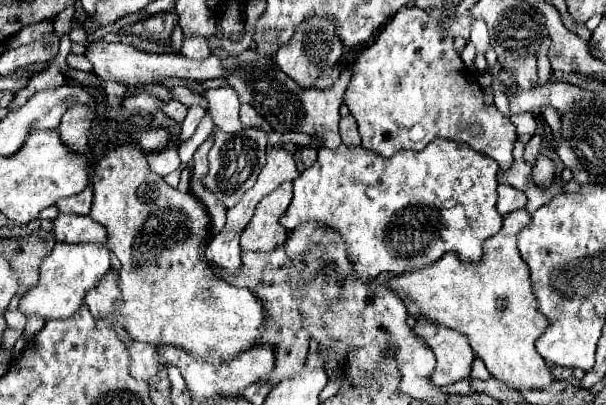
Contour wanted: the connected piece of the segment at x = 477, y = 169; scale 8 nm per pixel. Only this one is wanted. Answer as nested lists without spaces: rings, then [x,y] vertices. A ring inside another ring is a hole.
[[[436,138],[432,140],[422,152],[414,152],[414,150],[400,150],[396,152],[392,158],[382,158],[378,156],[376,152],[370,152],[362,146],[346,146],[346,144],[340,144],[336,150],[328,150],[328,148],[320,148],[318,150],[318,160],[314,162],[314,166],[306,168],[296,180],[294,180],[294,196],[292,196],[292,202],[286,210],[286,214],[280,218],[280,224],[290,232],[294,230],[298,224],[302,222],[308,222],[308,220],[314,220],[314,222],[322,222],[326,224],[328,228],[336,230],[342,240],[346,242],[348,246],[348,260],[352,262],[354,270],[352,274],[356,278],[362,278],[362,280],[374,280],[376,276],[380,274],[392,274],[392,276],[400,276],[400,274],[406,274],[410,270],[416,270],[416,268],[424,268],[432,262],[436,262],[442,254],[446,252],[454,252],[458,254],[462,260],[466,262],[478,262],[482,258],[482,244],[486,238],[494,236],[500,226],[502,226],[502,216],[498,214],[496,210],[496,200],[498,200],[498,194],[496,194],[496,188],[498,188],[498,182],[496,182],[496,174],[498,174],[498,162],[472,150],[470,146],[464,146],[464,144],[458,144],[458,142],[450,142],[450,140],[442,140],[442,138]]]

